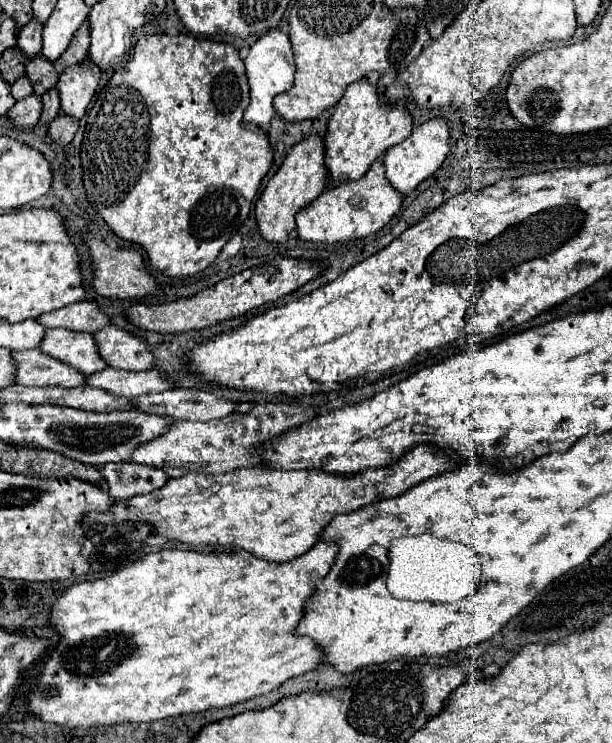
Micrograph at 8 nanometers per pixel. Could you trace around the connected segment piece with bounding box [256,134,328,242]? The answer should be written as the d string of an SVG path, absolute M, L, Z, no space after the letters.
M312 134L312 138L304 138L304 142L298 142L292 146L288 152L286 160L278 168L278 172L268 180L262 196L256 202L256 220L258 220L258 230L264 240L268 242L284 242L290 238L290 232L296 228L296 212L304 206L308 206L324 188L328 186L328 168L324 164L324 134Z

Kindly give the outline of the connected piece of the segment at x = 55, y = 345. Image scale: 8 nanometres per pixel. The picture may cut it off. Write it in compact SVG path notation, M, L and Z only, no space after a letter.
M60 328L46 330L40 350L78 368L82 374L94 374L96 370L108 368L108 364L98 352L94 336L88 332L76 334L76 332L60 330Z

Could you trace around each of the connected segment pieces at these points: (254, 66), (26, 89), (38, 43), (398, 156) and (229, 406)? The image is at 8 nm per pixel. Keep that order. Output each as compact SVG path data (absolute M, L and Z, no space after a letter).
M278 28L268 30L264 36L260 36L252 44L244 64L246 64L248 84L250 84L250 104L244 112L244 120L252 122L252 124L258 124L260 128L266 130L270 126L272 116L274 116L274 106L272 106L274 96L280 94L280 92L286 92L294 84L296 64L294 64L294 54L292 54L292 48L290 48L288 34L278 30Z
M28 76L18 78L18 80L12 84L10 90L12 90L12 96L14 96L16 100L24 100L24 98L28 98L28 96L34 94L34 88L32 88L32 82L30 82Z
M32 18L32 20L20 30L20 34L18 34L18 48L20 48L28 58L32 58L32 56L36 56L36 54L40 52L40 48L42 48L42 24L40 24L36 18Z
M432 118L412 130L412 136L404 142L392 146L384 154L384 166L386 166L386 178L390 184L400 190L402 194L410 194L424 178L434 174L446 156L450 154L450 122L446 118Z
M172 388L160 394L144 394L134 398L134 406L142 412L170 416L178 420L214 420L232 414L240 402L218 398L212 390Z

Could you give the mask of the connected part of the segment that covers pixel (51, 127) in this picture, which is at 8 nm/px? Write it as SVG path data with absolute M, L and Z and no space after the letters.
M58 114L58 116L48 124L48 132L50 132L52 140L58 142L58 144L68 144L68 142L72 142L76 130L78 130L78 118L68 118L68 114Z

